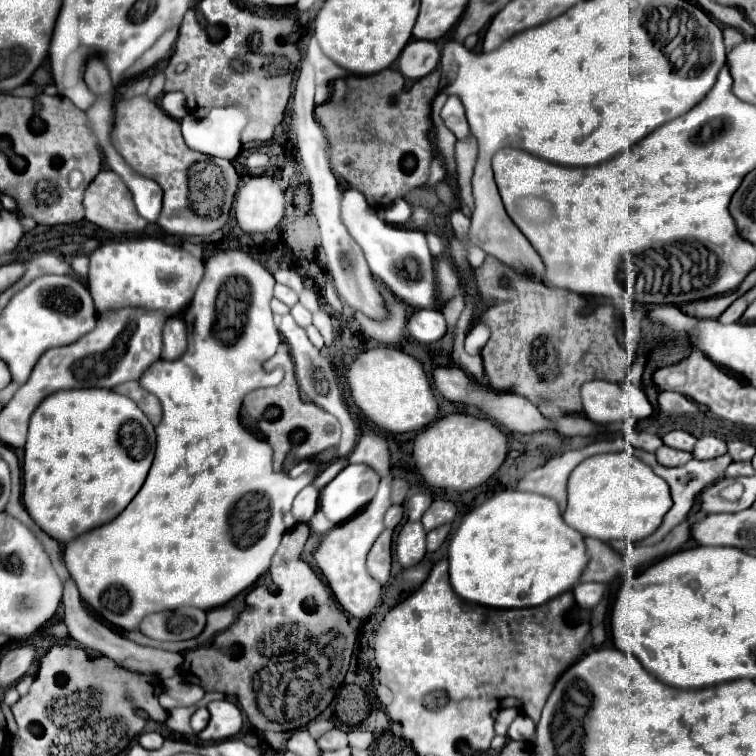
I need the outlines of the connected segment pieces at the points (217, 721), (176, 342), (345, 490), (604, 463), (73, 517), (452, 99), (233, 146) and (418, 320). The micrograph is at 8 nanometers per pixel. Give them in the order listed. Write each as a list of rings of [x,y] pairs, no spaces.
[[[216,700],[208,704],[210,724],[198,734],[204,742],[216,742],[230,736],[236,736],[242,728],[242,712],[236,704],[228,700]]]
[[[180,316],[168,318],[164,332],[164,348],[162,348],[162,358],[164,360],[176,360],[186,352],[186,324]]]
[[[346,466],[320,494],[320,510],[334,524],[342,524],[358,514],[378,490],[380,476],[370,466]]]
[[[630,452],[598,454],[586,458],[572,470],[568,480],[568,508],[564,512],[564,522],[574,530],[578,530],[582,536],[598,538],[602,542],[610,542],[610,540],[638,542],[654,534],[654,530],[658,530],[670,506],[672,506],[672,498],[668,484],[660,476],[656,476],[652,468],[646,466],[642,460],[638,460],[634,454]]]
[[[62,390],[34,410],[22,463],[22,502],[30,518],[60,544],[112,522],[142,488],[152,466],[156,434],[150,420],[126,396],[112,390]]]
[[[448,96],[442,112],[440,112],[440,118],[444,120],[446,128],[452,130],[458,138],[460,138],[460,130],[468,130],[468,122],[466,114],[464,114],[464,106],[460,102],[458,96]]]
[[[232,104],[232,106],[220,106],[220,108],[212,108],[204,118],[196,118],[194,114],[188,114],[186,118],[182,118],[182,134],[186,144],[192,150],[198,150],[202,154],[208,156],[218,156],[218,158],[226,158],[226,160],[234,160],[242,148],[240,136],[248,124],[248,114],[244,106]]]
[[[418,310],[406,324],[408,334],[420,344],[434,344],[446,334],[446,322],[440,310]]]

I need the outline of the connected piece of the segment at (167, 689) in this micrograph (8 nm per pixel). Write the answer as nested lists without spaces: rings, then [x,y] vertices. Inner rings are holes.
[[[174,676],[174,678],[168,678],[164,682],[164,692],[160,694],[160,704],[166,708],[166,710],[172,710],[172,708],[194,706],[198,704],[202,698],[204,698],[204,688],[198,686],[198,684],[190,684],[186,682],[182,676]]]

